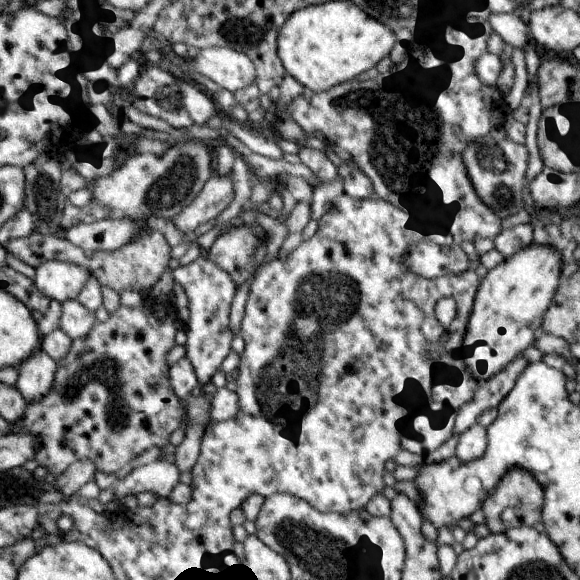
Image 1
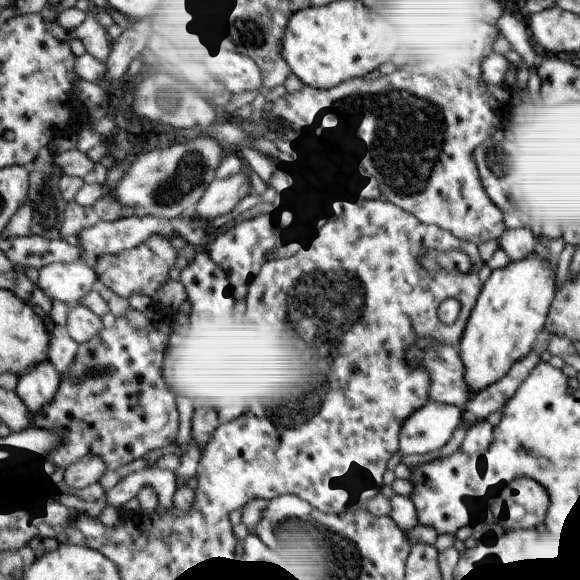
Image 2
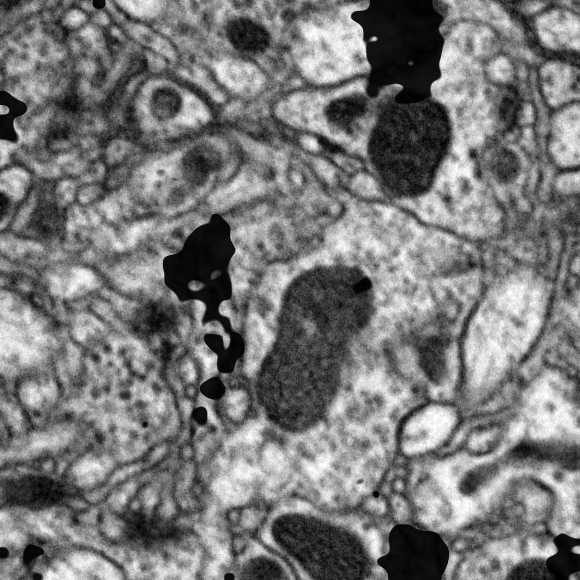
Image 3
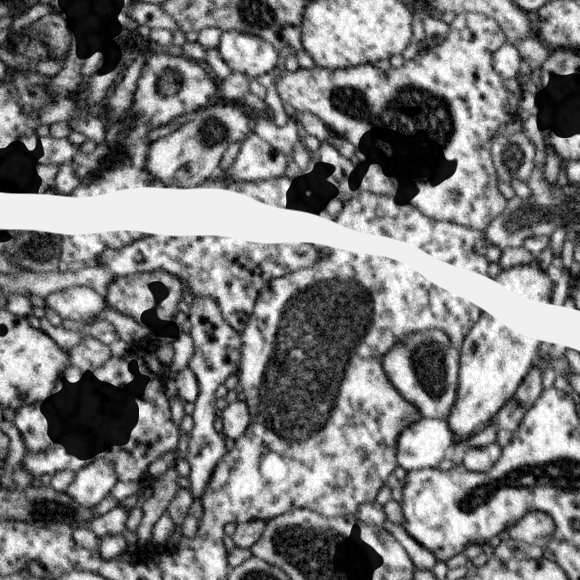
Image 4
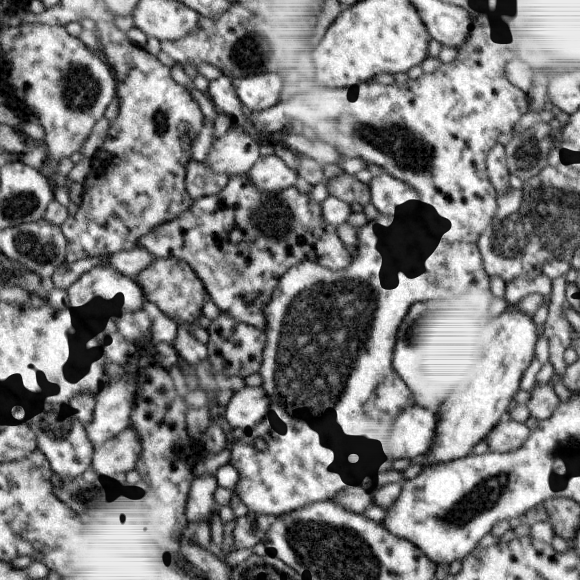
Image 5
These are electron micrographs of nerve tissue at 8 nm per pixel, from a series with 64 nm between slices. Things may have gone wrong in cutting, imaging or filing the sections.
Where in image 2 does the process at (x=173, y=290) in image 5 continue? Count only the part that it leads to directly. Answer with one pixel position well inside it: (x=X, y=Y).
(x=143, y=271)

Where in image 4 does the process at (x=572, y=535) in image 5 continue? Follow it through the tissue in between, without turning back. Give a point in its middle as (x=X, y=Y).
(x=535, y=528)

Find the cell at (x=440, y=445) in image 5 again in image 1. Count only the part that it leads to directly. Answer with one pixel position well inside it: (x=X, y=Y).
(x=511, y=302)

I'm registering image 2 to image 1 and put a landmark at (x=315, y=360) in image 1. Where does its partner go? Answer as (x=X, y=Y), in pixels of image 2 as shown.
(x=315, y=360)

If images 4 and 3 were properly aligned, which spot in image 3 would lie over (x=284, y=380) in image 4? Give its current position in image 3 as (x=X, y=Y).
(x=287, y=367)

